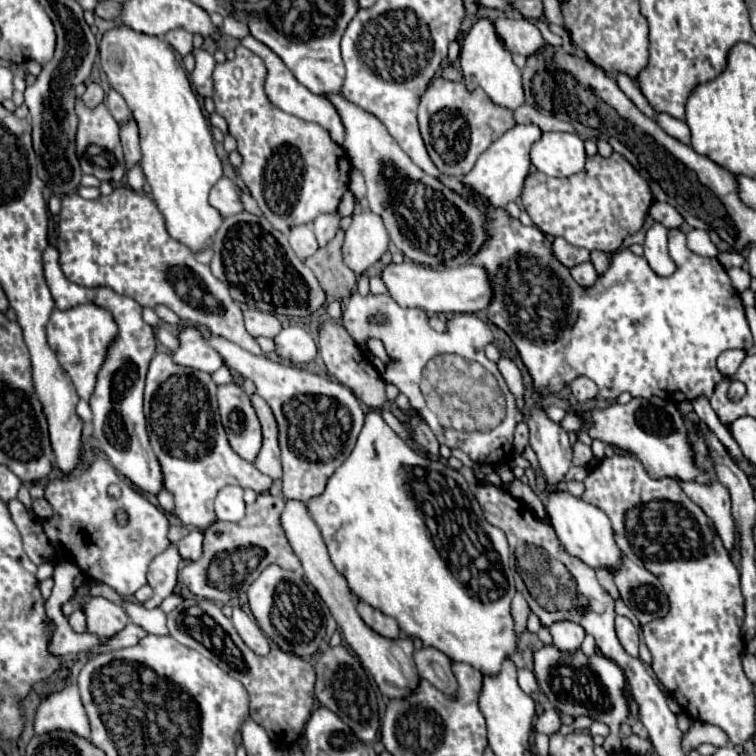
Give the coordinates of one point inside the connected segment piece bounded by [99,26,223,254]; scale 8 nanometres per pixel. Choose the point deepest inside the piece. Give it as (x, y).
(179, 160)

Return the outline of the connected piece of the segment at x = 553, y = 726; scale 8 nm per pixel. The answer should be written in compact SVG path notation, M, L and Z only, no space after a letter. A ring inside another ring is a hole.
M545 710L535 722L535 730L541 734L547 734L547 736L559 732L559 726L561 726L561 720L555 710Z

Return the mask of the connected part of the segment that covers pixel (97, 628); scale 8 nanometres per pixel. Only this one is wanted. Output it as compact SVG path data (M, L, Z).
M101 596L89 598L89 602L85 604L85 616L87 630L99 636L113 636L129 624L129 618L123 608Z

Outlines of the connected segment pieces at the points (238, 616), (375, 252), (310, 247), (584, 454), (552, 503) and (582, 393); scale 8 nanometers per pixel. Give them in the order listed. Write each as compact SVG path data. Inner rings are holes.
M239 606L233 608L233 626L237 630L237 634L243 638L243 642L259 656L269 654L269 638L261 632L261 628L257 626L255 620L251 620Z
M369 210L353 214L353 222L345 232L343 262L361 276L387 252L387 246L389 234L377 214Z
M303 224L303 226L297 226L291 230L289 234L289 246L293 248L293 252L297 254L297 258L301 258L303 262L313 256L317 252L317 240L315 240L315 234L311 230L311 226Z
M583 442L573 444L573 466L585 466L593 458L593 452Z
M551 490L547 494L545 508L549 512L551 526L555 528L557 536L559 536L559 542L565 546L565 550L571 556L577 556L579 560L583 560L591 568L603 566L607 570L613 570L619 566L621 550L617 548L617 544L613 540L611 522L605 512L601 512L597 506L593 506L593 504L565 492L565 490Z
M585 376L575 378L575 380L569 384L569 388L571 388L571 394L573 394L573 398L575 398L577 402L587 402L587 400L593 400L593 398L597 396L597 386L595 386L595 382L589 380L589 378L585 378Z

